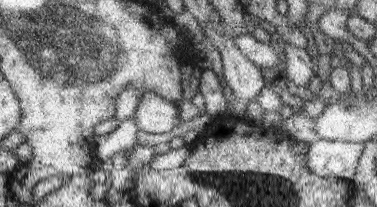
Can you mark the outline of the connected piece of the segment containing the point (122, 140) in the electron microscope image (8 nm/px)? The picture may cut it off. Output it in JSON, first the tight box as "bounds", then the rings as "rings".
{"bounds":[93,116,137,178],"rings":[[[131,116],[123,119],[113,131],[93,138],[95,158],[102,162],[101,168],[108,178],[113,169],[111,156],[121,152],[123,148],[132,148],[136,142],[135,134],[137,134],[137,125]]]}

